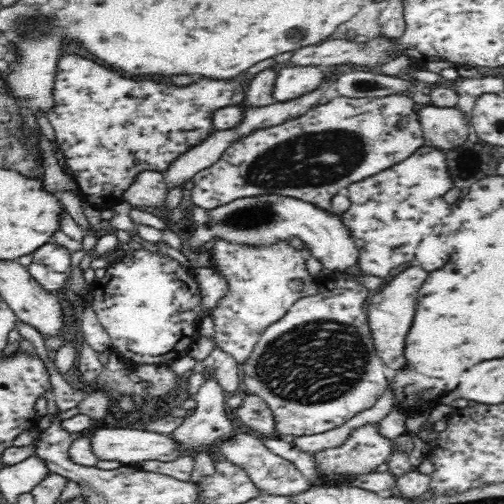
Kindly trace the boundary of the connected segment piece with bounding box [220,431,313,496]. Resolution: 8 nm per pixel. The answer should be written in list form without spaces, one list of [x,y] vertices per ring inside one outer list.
[[[239,432],[228,437],[220,444],[220,454],[232,464],[244,468],[250,480],[261,490],[262,494],[274,496],[294,496],[313,486],[310,481],[292,463],[272,453],[263,443],[262,438],[252,433]]]

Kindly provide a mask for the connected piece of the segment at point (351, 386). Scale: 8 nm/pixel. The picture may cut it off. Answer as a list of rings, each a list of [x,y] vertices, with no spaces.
[[[342,274],[342,277],[331,277],[325,279],[324,282],[318,282],[320,294],[314,296],[304,296],[297,300],[289,309],[289,312],[283,316],[282,320],[278,321],[277,326],[267,328],[261,340],[255,344],[254,350],[250,353],[250,358],[247,361],[238,365],[241,371],[243,386],[247,388],[245,394],[255,394],[268,404],[272,410],[275,420],[275,430],[283,435],[294,437],[310,436],[314,434],[322,434],[342,426],[348,422],[353,416],[359,412],[368,410],[376,404],[381,394],[388,388],[388,380],[384,374],[384,362],[378,358],[378,354],[374,352],[374,344],[372,344],[372,334],[367,319],[367,312],[364,312],[364,304],[368,298],[368,289],[363,287],[354,279],[354,274]]]

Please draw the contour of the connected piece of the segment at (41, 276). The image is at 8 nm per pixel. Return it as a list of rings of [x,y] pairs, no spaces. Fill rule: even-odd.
[[[54,242],[33,252],[29,274],[48,292],[60,290],[71,278],[71,252]]]

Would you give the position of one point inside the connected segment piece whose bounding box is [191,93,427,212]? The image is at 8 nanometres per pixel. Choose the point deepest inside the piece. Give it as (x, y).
(311, 158)

